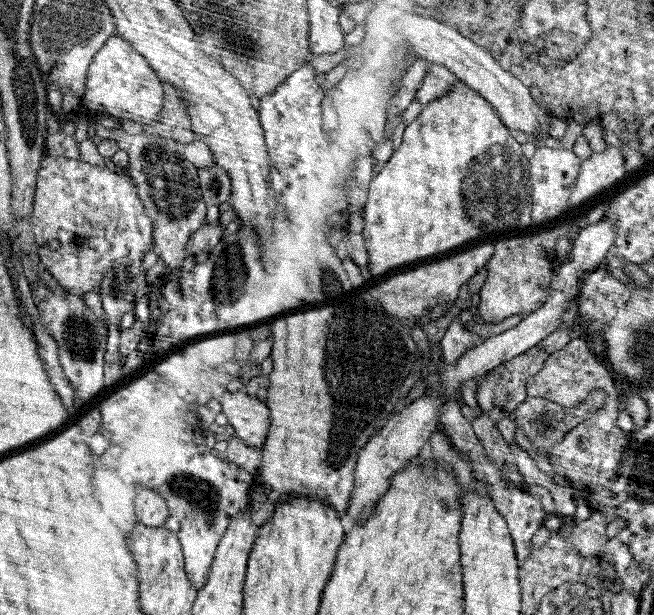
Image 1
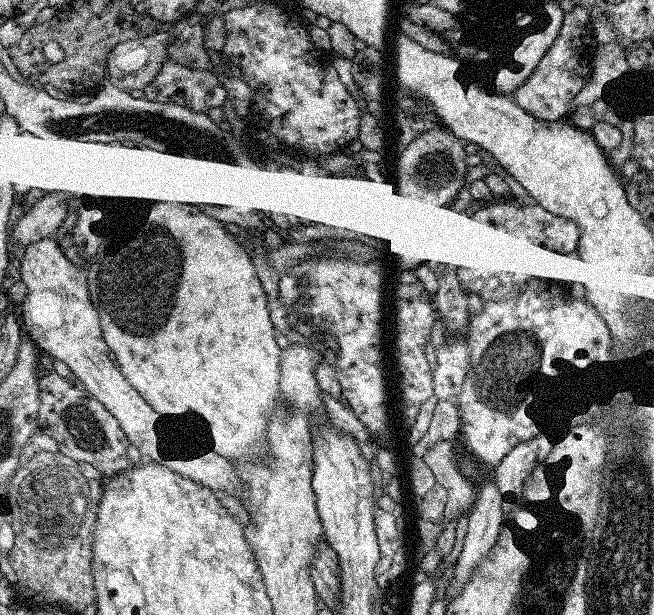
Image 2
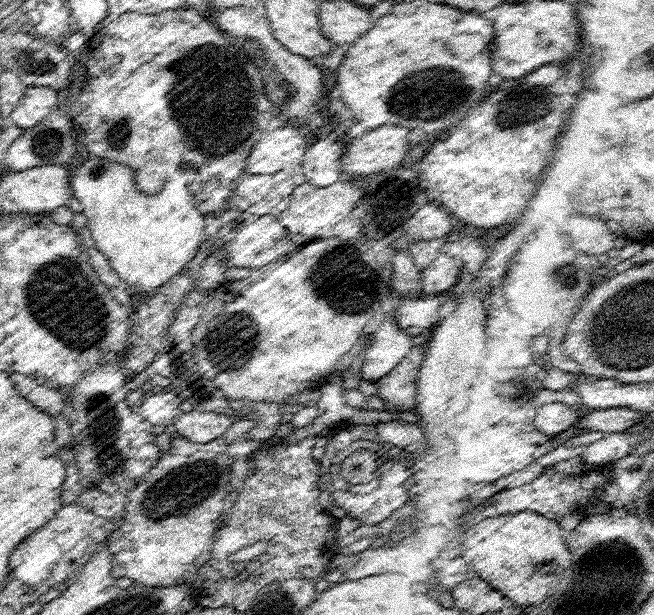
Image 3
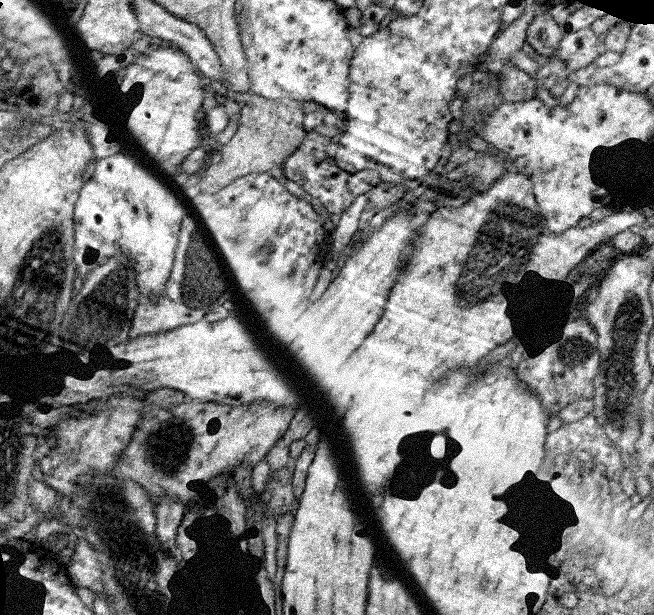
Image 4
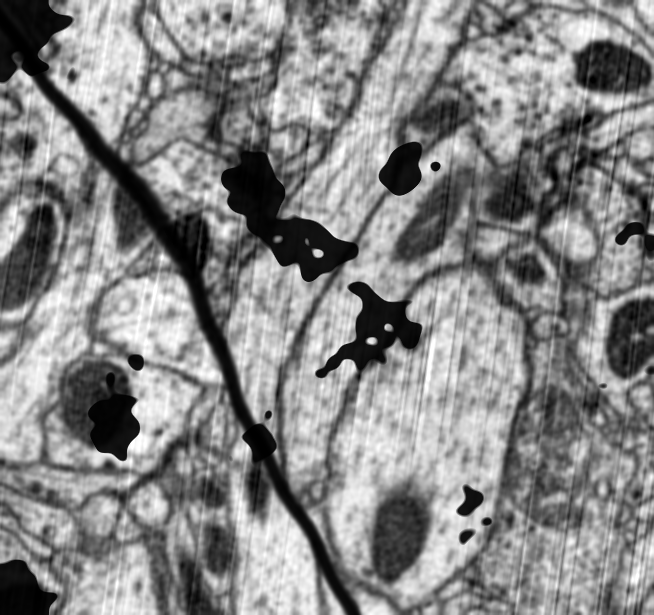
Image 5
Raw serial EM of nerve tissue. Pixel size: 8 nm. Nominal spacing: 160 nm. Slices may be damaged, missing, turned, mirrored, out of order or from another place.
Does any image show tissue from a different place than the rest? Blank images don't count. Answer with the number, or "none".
3

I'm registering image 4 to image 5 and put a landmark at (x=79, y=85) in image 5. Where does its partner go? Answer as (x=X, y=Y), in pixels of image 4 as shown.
(x=138, y=123)

